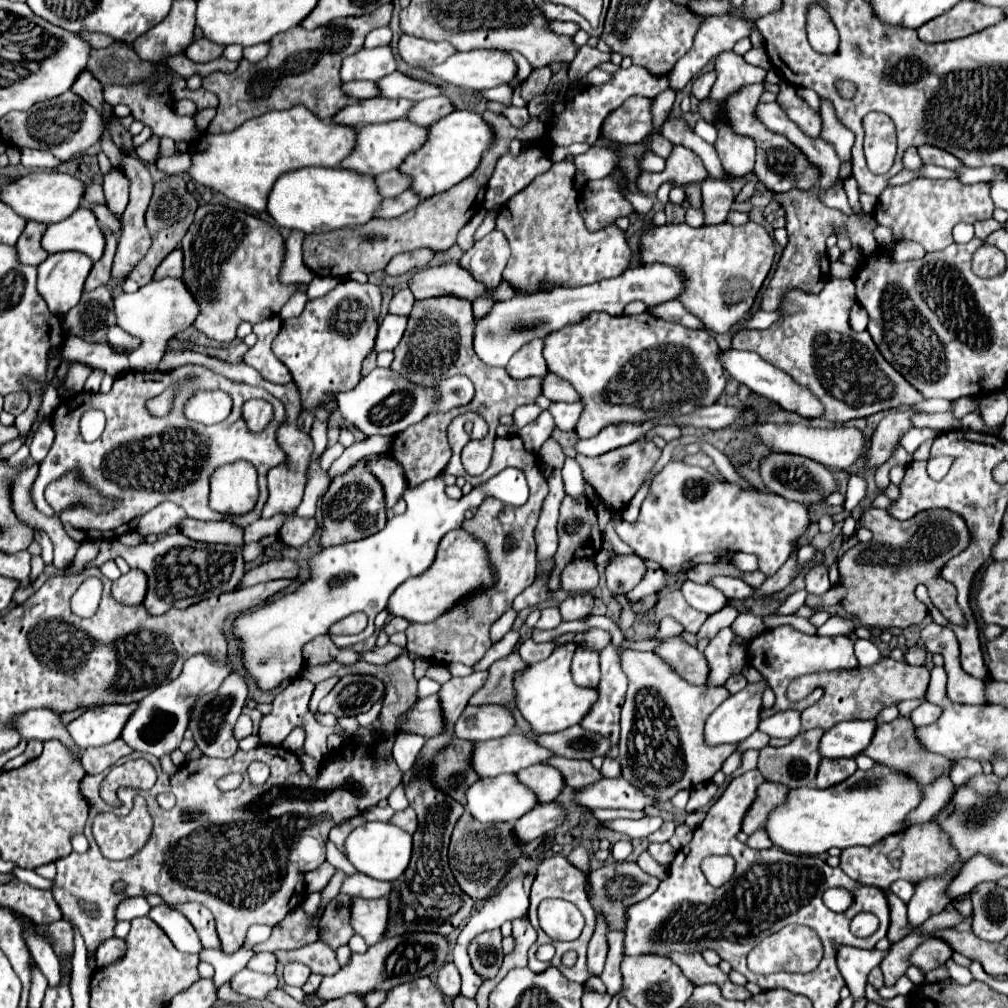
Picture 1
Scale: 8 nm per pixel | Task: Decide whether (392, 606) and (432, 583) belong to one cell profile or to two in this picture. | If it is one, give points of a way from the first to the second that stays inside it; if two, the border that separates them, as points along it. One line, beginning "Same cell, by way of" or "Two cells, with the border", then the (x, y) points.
Same cell, by way of (412, 588)

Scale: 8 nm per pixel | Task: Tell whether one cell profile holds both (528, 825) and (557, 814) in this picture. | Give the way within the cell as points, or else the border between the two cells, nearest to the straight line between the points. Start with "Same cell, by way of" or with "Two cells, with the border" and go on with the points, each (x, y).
Same cell, by way of (556, 813)

